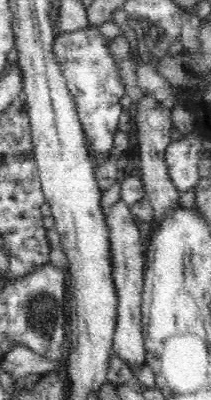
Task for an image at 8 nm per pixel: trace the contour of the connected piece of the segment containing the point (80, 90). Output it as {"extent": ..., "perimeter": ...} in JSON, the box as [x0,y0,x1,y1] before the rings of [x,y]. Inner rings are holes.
{"extent":[53,29,125,167],"perimeter":[[[77,29],[71,33],[57,34],[53,47],[85,132],[93,167],[107,162],[114,144],[113,135],[119,129],[119,119],[125,112],[119,102],[125,97],[124,85],[110,55],[110,42],[97,29]]]}

